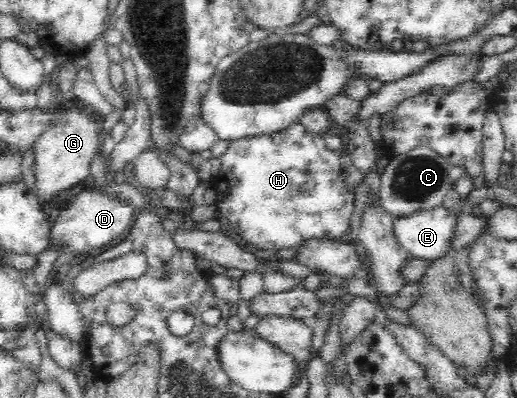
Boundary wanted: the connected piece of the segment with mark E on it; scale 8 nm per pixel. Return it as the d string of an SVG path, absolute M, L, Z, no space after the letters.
M441 205L433 211L425 210L425 212L415 212L409 218L397 218L393 220L391 226L398 245L411 257L434 261L443 258L453 249L451 242L453 242L457 220L457 212L443 208Z

